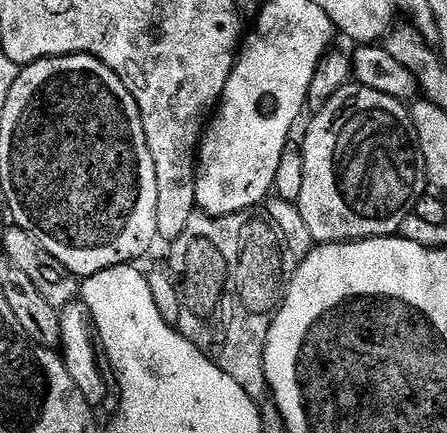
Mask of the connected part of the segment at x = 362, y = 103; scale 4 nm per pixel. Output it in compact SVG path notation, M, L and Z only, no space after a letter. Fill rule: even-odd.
M352 82L341 90L337 90L337 94L333 94L333 98L325 102L322 110L314 113L310 118L312 119L311 125L308 126L307 133L303 136L303 145L301 145L305 162L305 182L301 186L301 198L297 203L301 210L301 218L305 218L305 226L309 226L309 234L313 234L316 245L345 244L348 240L371 240L374 236L396 235L400 226L405 222L405 218L414 213L417 202L429 188L425 158L421 154L421 146L413 126L410 107L397 98L389 98L389 94L381 94L377 90L369 90L365 86Z

